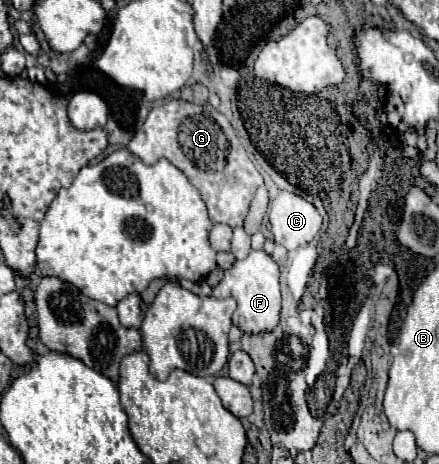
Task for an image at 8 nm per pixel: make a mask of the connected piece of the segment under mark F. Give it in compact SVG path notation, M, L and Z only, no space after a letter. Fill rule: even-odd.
M250 251L246 259L236 261L230 269L224 271L222 281L212 291L214 297L234 297L238 307L234 311L234 325L244 333L262 333L272 331L278 325L280 315L280 283L278 283L278 265L266 251Z

